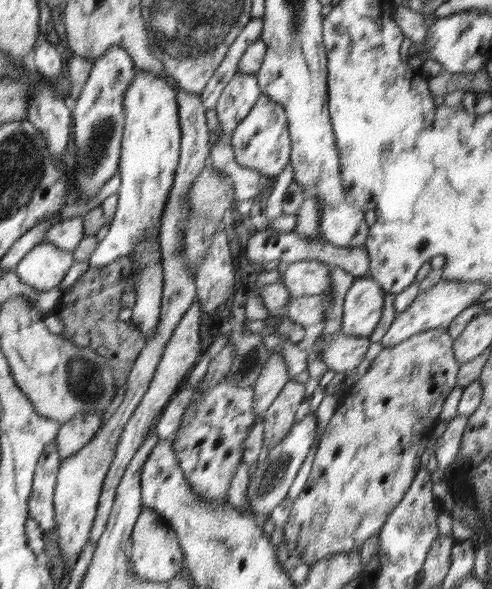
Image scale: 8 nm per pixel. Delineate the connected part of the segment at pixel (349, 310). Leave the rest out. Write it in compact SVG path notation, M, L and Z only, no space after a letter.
M368 275L355 278L344 298L341 331L358 337L374 333L382 315L384 293L382 286Z

